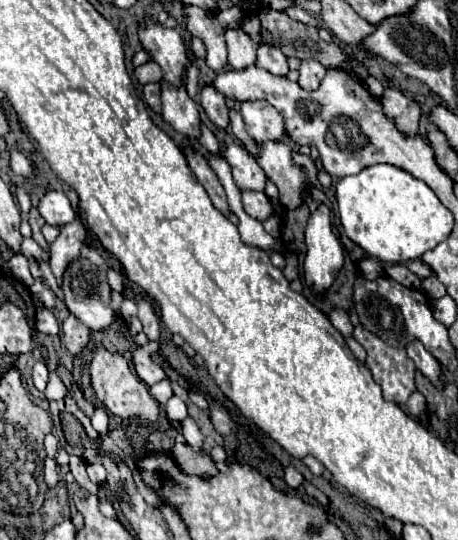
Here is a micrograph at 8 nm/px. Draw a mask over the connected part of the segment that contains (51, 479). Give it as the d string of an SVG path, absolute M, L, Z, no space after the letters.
M45 458L45 482L53 488L55 484L57 484L57 478L59 478L59 474L57 474L57 462L53 460L53 458Z

